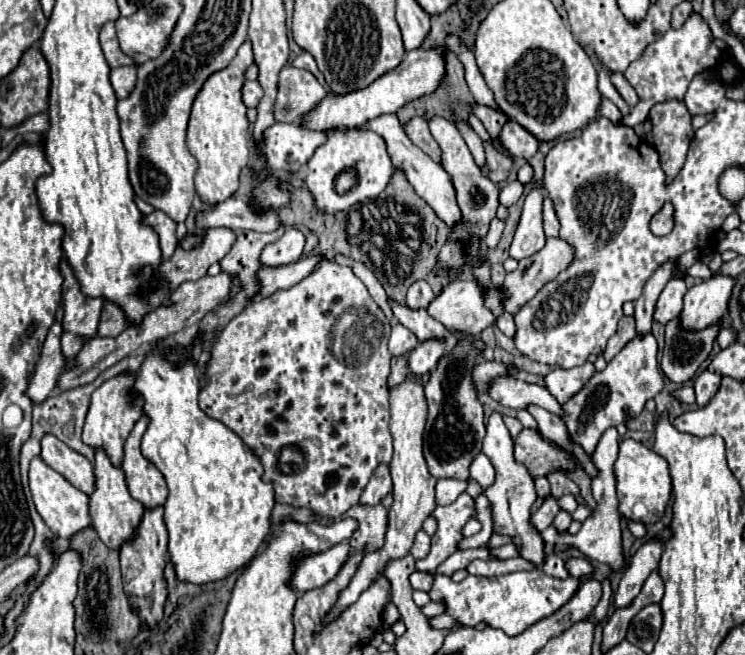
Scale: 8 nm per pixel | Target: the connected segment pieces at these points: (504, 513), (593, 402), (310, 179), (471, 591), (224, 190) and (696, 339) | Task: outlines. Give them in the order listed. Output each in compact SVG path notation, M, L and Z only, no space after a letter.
M493 413L489 417L487 435L483 439L483 453L491 459L491 463L495 467L495 483L485 489L485 495L491 503L493 531L499 535L511 537L513 545L517 547L519 557L523 557L525 561L529 561L535 567L541 567L543 559L545 559L545 543L541 539L539 531L531 525L531 507L537 499L537 491L535 491L533 477L529 475L527 467L517 463L513 457L513 441L511 441L511 435L499 413Z
M652 333L635 335L615 357L607 363L605 371L597 371L587 387L579 391L573 399L563 403L567 407L567 415L563 421L571 431L571 439L579 443L585 451L595 451L601 435L609 427L617 427L619 423L627 423L629 419L639 417L645 407L645 401L655 397L663 388L663 378L657 360L658 344Z
M355 127L331 133L327 141L317 147L307 163L305 185L315 197L315 205L323 213L339 213L355 203L373 199L383 193L391 181L393 169L395 167L391 163L383 137L379 137L375 131Z
M541 569L531 571L517 571L507 573L499 577L475 577L467 575L463 581L455 583L447 575L435 575L433 589L429 591L429 597L433 601L445 601L447 611L439 617L431 619L433 627L439 629L453 629L455 621L475 627L477 623L487 623L493 629L501 629L507 635L519 635L533 623L553 615L559 607L563 607L573 593L579 589L579 579L567 577L567 579L555 579L545 575Z
M243 43L239 47L235 59L223 69L211 75L207 83L203 85L203 91L199 91L189 119L189 131L187 131L187 147L191 155L199 161L199 169L195 175L195 189L203 203L217 205L225 199L229 199L237 187L241 169L249 165L251 159L251 133L249 133L249 121L247 121L247 107L239 95L239 87L243 87L243 73L253 63L253 51L251 43Z
M679 317L665 325L665 347L661 357L661 369L673 383L687 383L695 377L697 369L709 359L721 321L699 329L683 329Z

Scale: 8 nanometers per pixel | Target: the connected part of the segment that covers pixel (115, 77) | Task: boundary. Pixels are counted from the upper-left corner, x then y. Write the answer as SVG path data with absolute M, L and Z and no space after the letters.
M129 65L129 67L111 69L111 85L119 99L125 99L133 91L135 81L137 81L137 67Z

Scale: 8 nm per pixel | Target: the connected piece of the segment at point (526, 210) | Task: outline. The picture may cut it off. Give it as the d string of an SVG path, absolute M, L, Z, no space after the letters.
M533 185L531 191L525 195L521 221L509 249L509 257L513 257L515 261L531 257L539 249L543 249L543 243L545 243L543 219L541 219L543 197L545 197L543 187L537 187L537 185Z

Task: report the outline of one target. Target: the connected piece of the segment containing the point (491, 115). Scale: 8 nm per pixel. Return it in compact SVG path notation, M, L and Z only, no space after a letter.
M475 105L475 115L479 117L479 121L483 121L483 125L485 125L487 133L491 135L491 139L493 139L493 143L495 143L497 151L501 151L503 155L507 155L507 157L509 157L511 153L501 145L501 139L499 139L501 127L505 125L507 117L505 117L505 115L501 115L501 113L497 113L497 111L493 111L493 109L489 109L489 107L483 107L483 105Z

